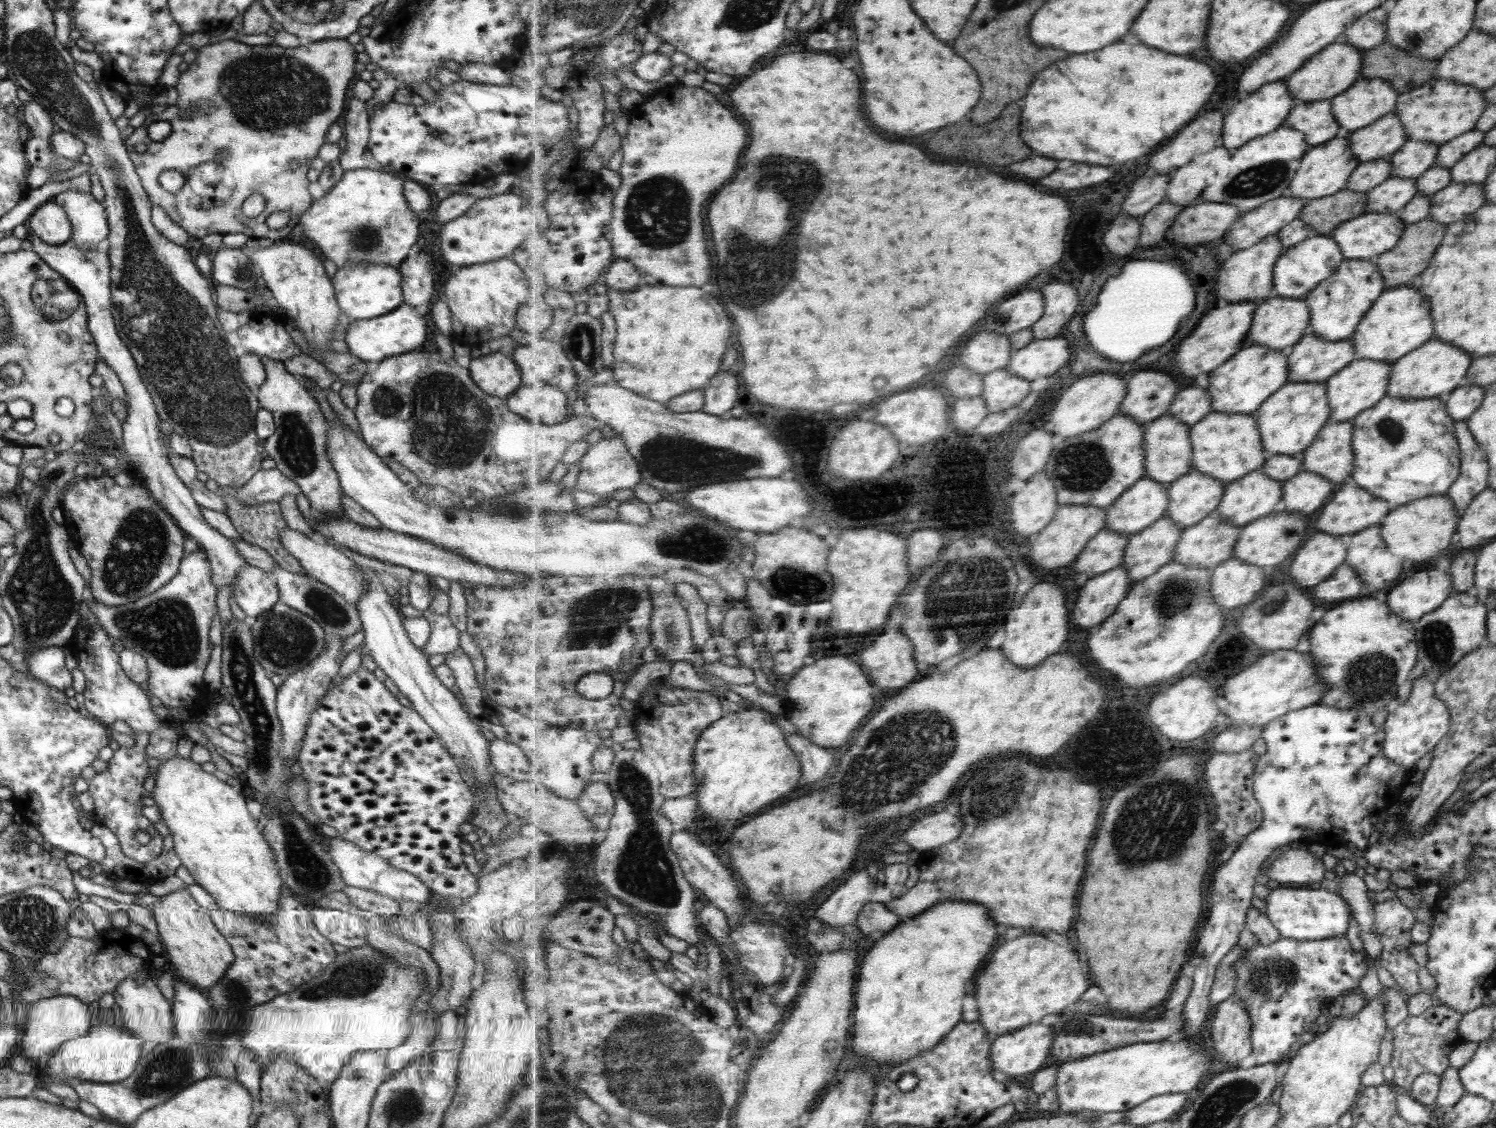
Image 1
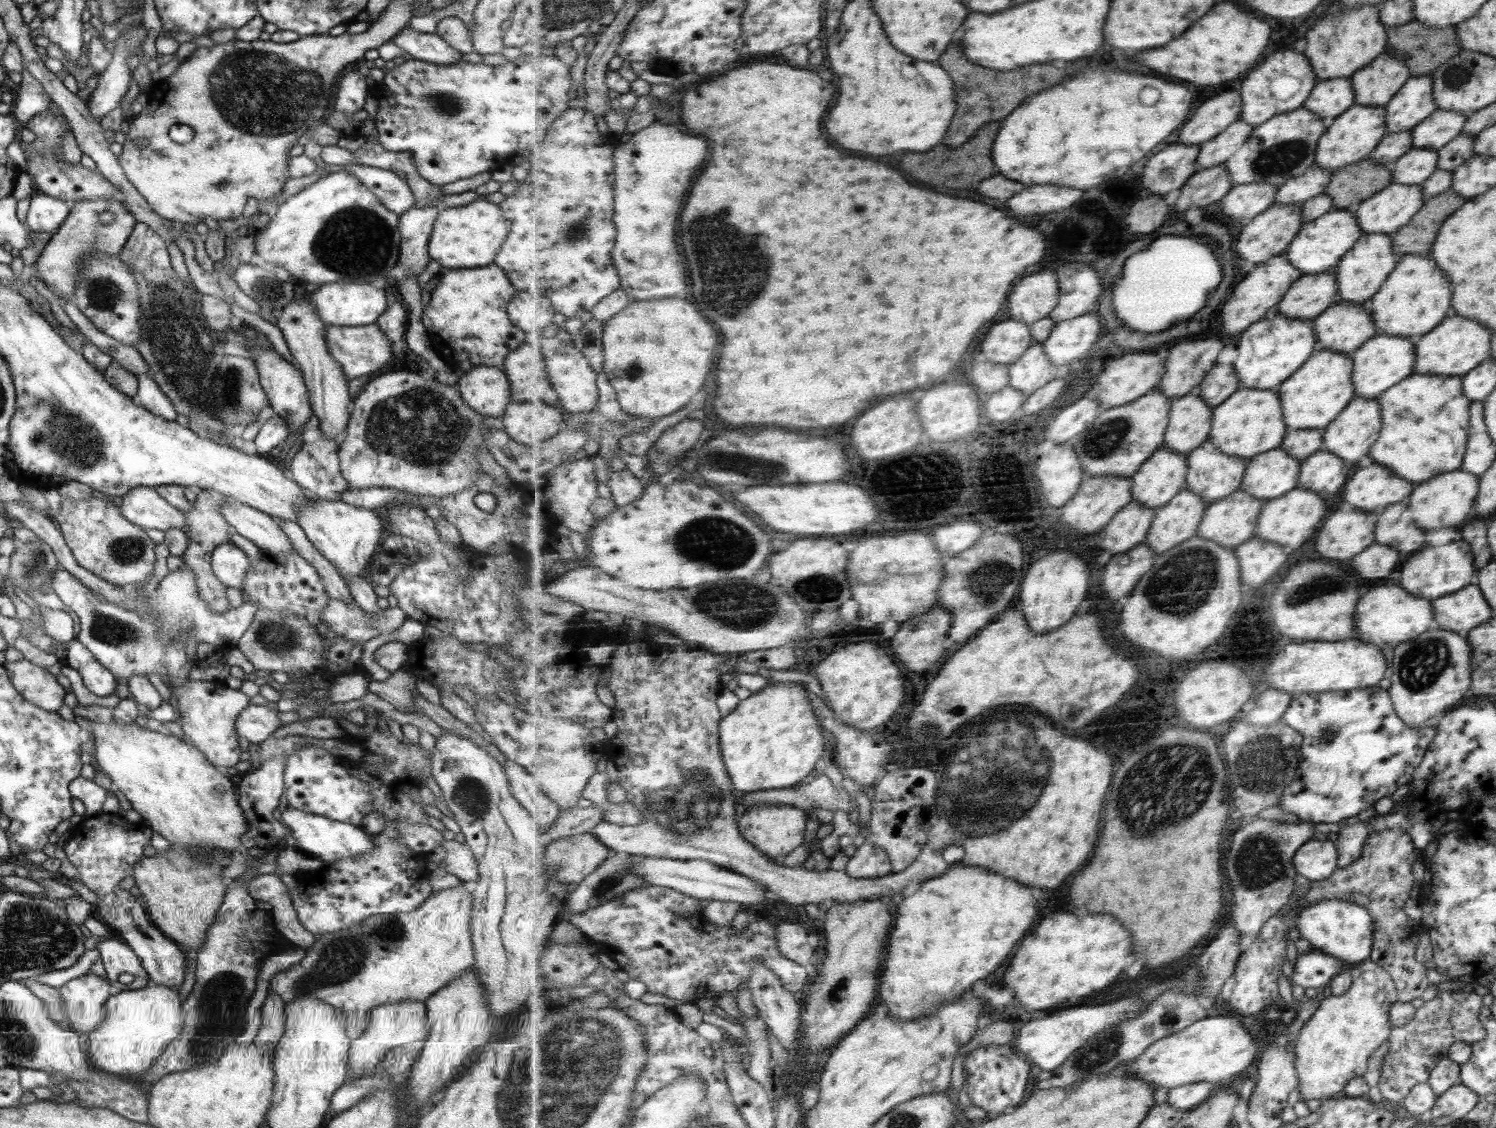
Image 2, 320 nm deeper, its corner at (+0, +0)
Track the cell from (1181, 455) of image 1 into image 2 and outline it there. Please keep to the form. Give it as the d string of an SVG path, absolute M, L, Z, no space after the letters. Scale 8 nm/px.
M1197 391L1173 399L1166 446L1190 457L1194 450L1211 438L1214 417L1215 408Z

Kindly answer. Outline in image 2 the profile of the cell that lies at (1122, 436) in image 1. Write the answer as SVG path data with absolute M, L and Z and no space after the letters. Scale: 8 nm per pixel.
M1160 389L1130 404L1105 408L1096 422L1073 442L1085 471L1092 477L1133 478L1157 450L1166 446L1172 409L1173 399Z

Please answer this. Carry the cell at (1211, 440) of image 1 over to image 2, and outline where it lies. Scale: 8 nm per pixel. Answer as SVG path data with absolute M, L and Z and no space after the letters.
M1241 388L1224 404L1215 408L1211 438L1226 454L1250 460L1259 454L1282 448L1289 429L1280 393Z

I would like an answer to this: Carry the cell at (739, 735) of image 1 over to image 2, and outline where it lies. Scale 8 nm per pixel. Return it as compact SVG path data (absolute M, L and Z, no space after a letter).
M777 682L768 686L766 690L741 700L738 708L723 718L721 728L723 754L737 790L746 794L795 787L818 768L818 762L822 760L826 750L827 738L823 733L823 722L808 692L808 688L802 682Z

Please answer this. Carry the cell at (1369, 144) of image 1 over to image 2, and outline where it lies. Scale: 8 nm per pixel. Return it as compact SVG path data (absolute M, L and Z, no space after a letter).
M1429 75L1410 77L1385 106L1386 132L1413 130L1437 109Z

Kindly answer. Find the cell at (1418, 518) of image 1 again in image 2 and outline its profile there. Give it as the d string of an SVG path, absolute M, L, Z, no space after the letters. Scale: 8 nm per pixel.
M1458 469L1433 476L1426 482L1415 485L1405 502L1410 509L1411 517L1416 524L1419 524L1419 527L1427 531L1446 526L1458 529L1473 518L1474 500L1478 494L1479 477Z

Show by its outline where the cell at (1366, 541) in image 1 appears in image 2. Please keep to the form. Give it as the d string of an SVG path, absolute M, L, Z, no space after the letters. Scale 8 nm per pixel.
M1406 502L1388 505L1379 512L1378 524L1375 526L1374 543L1388 546L1398 554L1408 554L1420 550L1426 542L1427 530L1419 527L1411 517Z

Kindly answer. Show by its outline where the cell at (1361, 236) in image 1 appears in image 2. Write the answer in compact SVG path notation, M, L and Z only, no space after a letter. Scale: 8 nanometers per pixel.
M1391 182L1372 198L1362 201L1354 214L1366 234L1388 235L1408 224L1425 202L1421 184Z

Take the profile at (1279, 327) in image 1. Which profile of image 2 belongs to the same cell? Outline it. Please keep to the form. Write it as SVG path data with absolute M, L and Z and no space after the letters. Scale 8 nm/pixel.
M1335 273L1303 274L1277 310L1290 318L1314 321L1338 300L1340 287Z

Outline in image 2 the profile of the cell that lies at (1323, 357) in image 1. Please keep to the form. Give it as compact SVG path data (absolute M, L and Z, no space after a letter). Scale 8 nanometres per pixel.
M1336 301L1330 305L1320 317L1313 321L1318 335L1318 348L1349 355L1352 359L1354 353L1365 345L1370 338L1376 336L1377 325L1368 305L1353 305L1346 301Z

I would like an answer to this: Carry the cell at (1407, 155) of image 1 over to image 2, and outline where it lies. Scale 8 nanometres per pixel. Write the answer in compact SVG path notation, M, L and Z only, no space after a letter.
M1436 109L1412 130L1413 148L1439 151L1462 133L1468 115Z

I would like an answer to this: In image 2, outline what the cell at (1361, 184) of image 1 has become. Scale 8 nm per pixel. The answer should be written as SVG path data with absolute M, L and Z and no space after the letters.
M1412 131L1394 132L1381 138L1378 146L1370 154L1369 158L1375 163L1383 164L1390 172L1395 167L1396 161L1413 148Z

